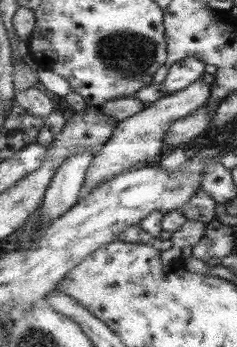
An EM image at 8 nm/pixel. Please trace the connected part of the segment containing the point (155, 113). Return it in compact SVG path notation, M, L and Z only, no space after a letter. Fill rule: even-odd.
M198 79L196 83L191 84L188 88L168 94L168 96L145 108L133 118L119 122L115 136L96 156L97 158L90 168L88 181L81 196L86 197L92 192L96 192L98 187L112 180L114 175L120 174L123 170L135 167L140 162L148 162L158 158L158 156L165 156L165 152L162 152L162 150L164 150L164 144L168 145L166 142L167 135L171 133L172 126L179 123L179 120L207 107L213 94L212 86L213 84L204 81L204 79Z

